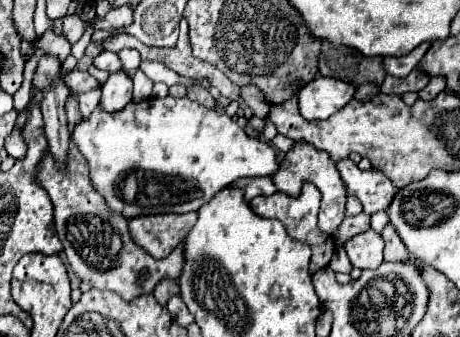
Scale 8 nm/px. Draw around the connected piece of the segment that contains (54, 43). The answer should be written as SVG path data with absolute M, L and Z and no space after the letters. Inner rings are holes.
M45 31L45 35L33 43L34 52L42 49L45 53L53 53L62 63L71 55L71 43L67 41L63 34L56 34L53 31Z

